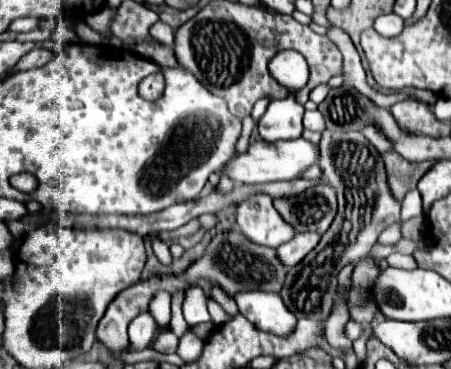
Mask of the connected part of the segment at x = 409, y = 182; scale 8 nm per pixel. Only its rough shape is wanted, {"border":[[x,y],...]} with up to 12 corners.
{"border":[[397,152],[383,154],[389,188],[395,198],[417,186],[435,164],[409,162]]}

